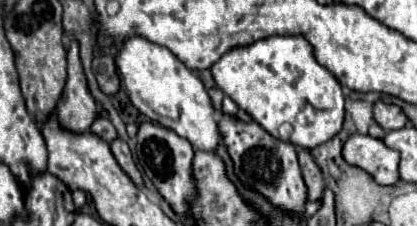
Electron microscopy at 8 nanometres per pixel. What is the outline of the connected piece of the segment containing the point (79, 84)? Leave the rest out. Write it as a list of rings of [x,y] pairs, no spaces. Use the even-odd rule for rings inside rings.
[[[72,41],[68,51],[68,81],[62,99],[56,107],[56,117],[62,129],[72,133],[86,133],[98,115],[96,103],[88,91],[86,77],[82,71],[78,43]]]

